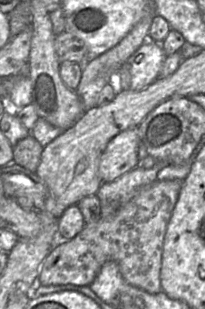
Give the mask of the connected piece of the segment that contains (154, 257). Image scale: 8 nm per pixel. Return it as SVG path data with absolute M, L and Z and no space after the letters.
M155 180L143 186L113 217L101 217L95 223L85 224L72 239L59 239L39 269L41 285L89 286L103 264L115 261L124 280L142 290L160 292L160 271L165 233L178 200L183 180Z

